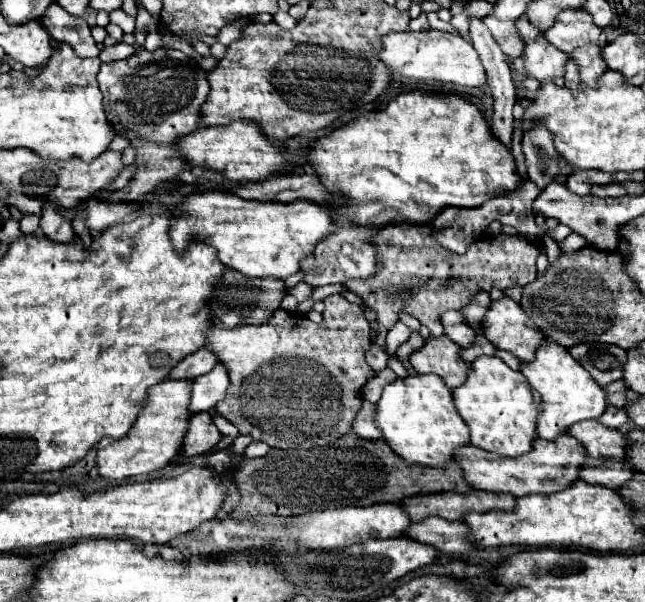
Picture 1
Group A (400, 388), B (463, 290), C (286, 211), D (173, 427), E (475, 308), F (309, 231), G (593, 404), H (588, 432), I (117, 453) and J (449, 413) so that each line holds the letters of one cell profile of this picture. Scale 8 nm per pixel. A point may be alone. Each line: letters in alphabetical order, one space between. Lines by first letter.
A J
B
C F
D I
E
G
H

